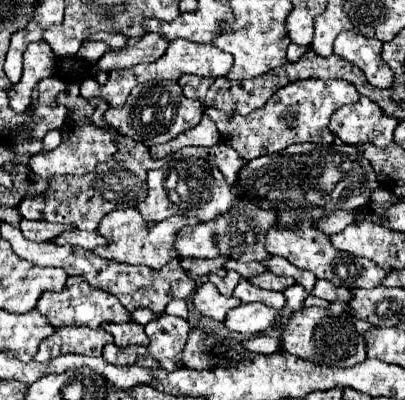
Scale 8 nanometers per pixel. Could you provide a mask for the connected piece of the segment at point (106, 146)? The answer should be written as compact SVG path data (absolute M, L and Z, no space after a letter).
M67 84L67 90L57 96L57 102L63 104L69 114L67 120L63 122L61 132L61 144L55 150L41 152L29 160L31 170L37 176L49 178L49 176L83 176L95 170L97 164L111 160L111 156L117 152L115 136L107 128L99 128L91 124L91 114L95 110L95 104L89 102L79 94L79 84Z

